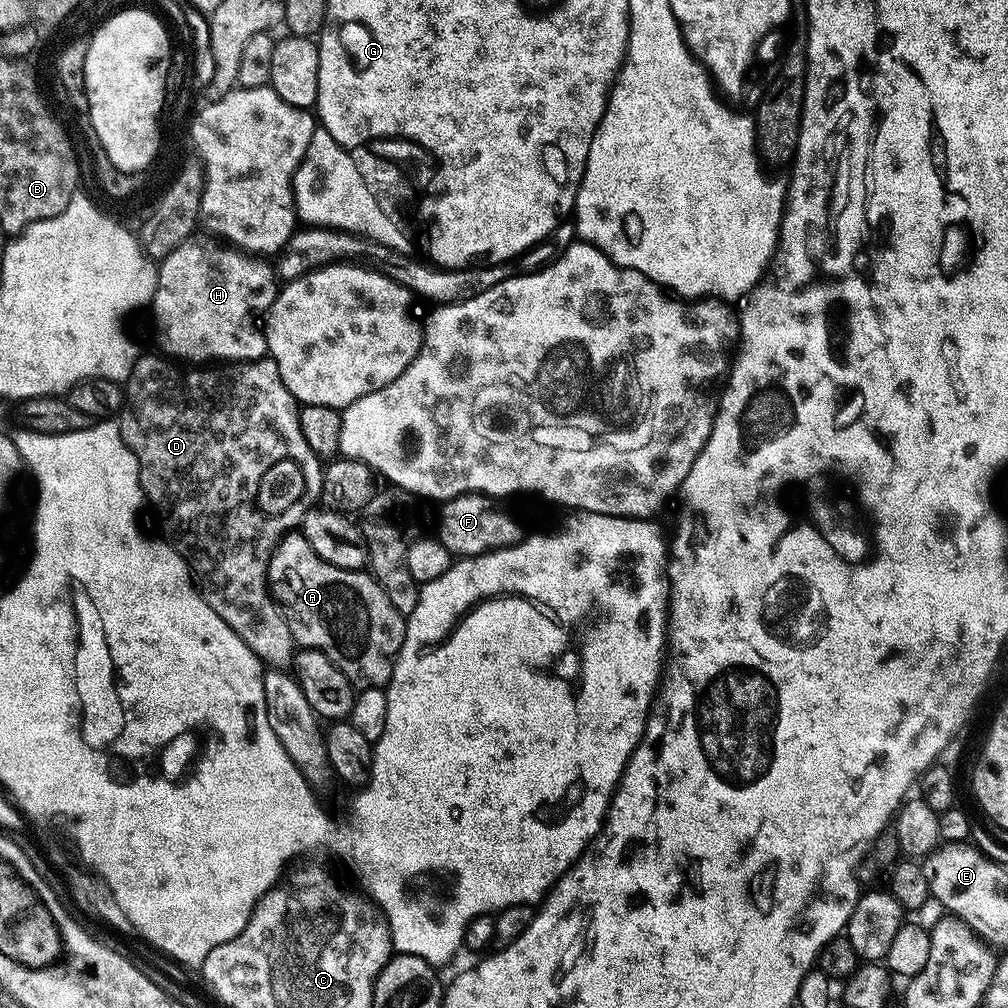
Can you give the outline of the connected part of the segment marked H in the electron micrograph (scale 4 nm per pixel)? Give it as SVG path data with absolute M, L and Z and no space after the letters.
M196 238L189 239L187 242L179 244L169 256L165 256L159 261L156 273L156 293L150 301L152 308L152 320L156 323L156 336L160 339L160 344L167 352L169 357L177 361L192 360L188 362L239 362L242 360L263 360L268 356L268 343L264 337L262 321L268 315L270 306L276 301L278 291L278 272L275 267L267 264L267 259L261 258L256 254L249 254L236 246L225 246L220 244L199 244Z

